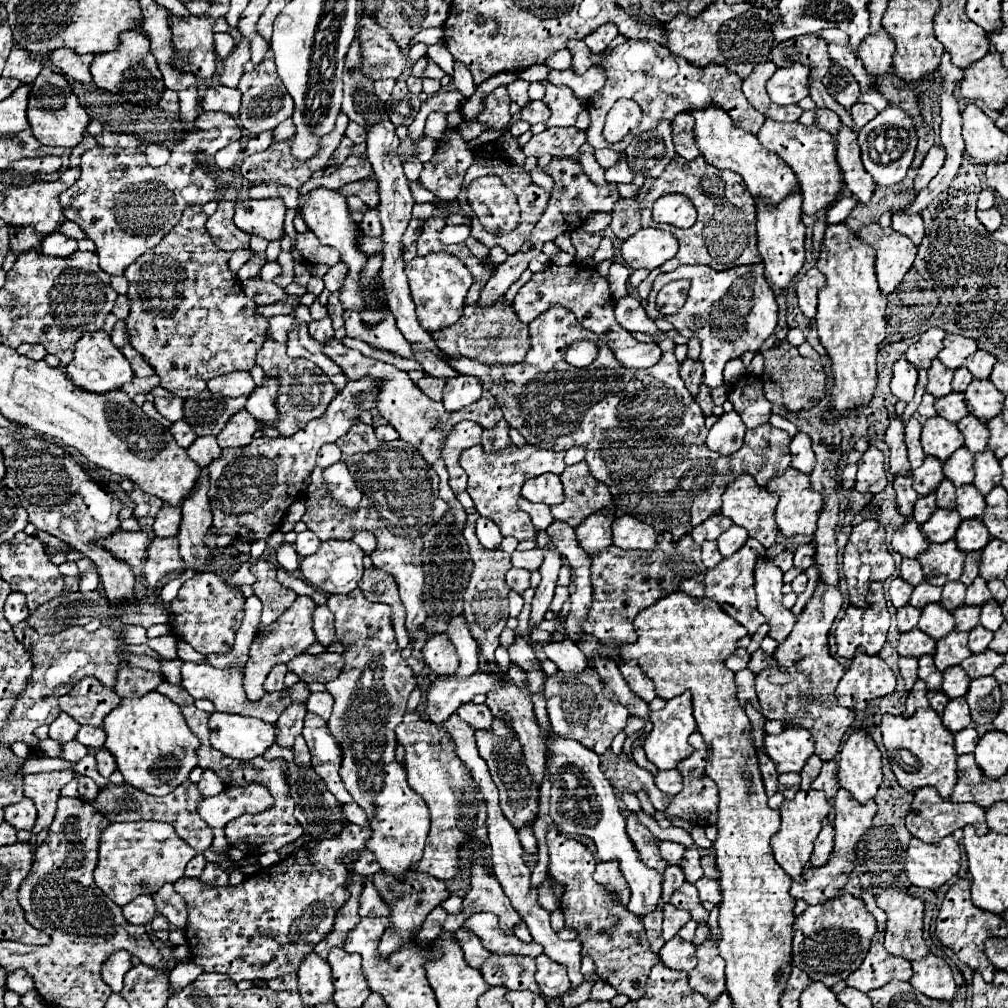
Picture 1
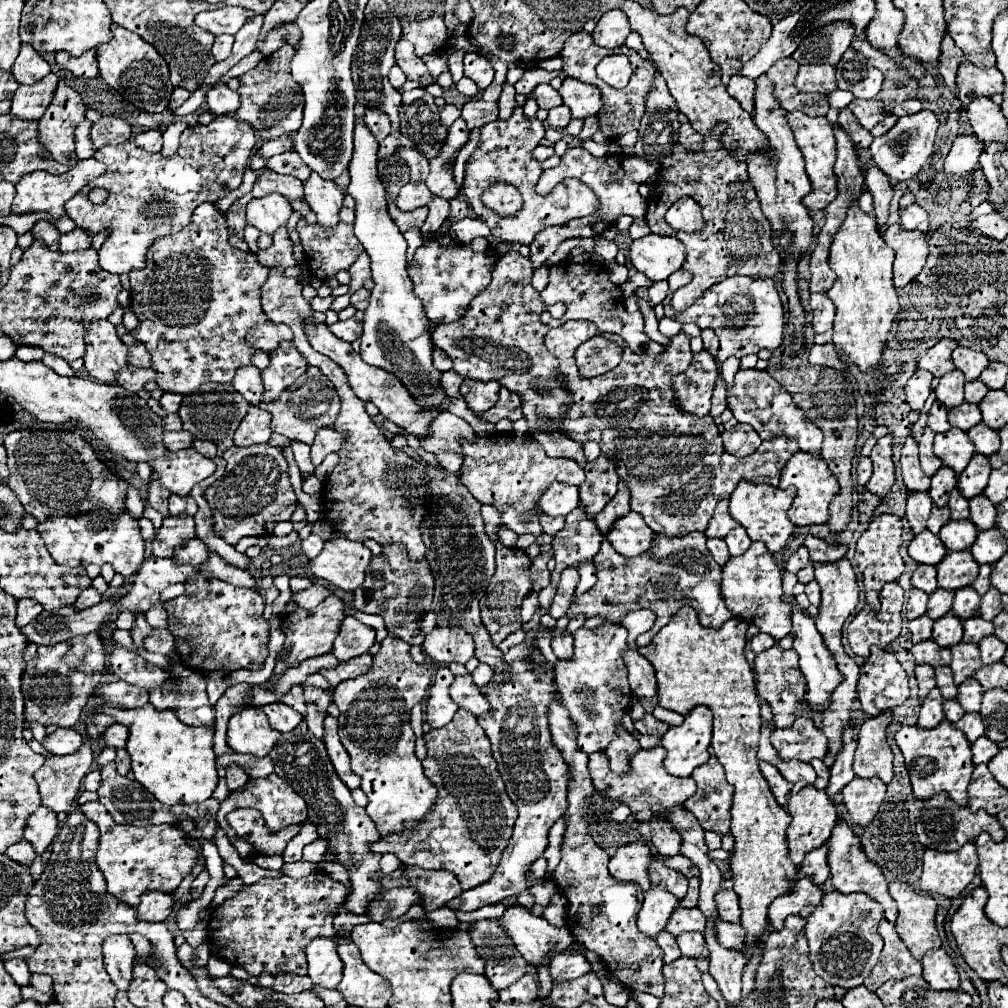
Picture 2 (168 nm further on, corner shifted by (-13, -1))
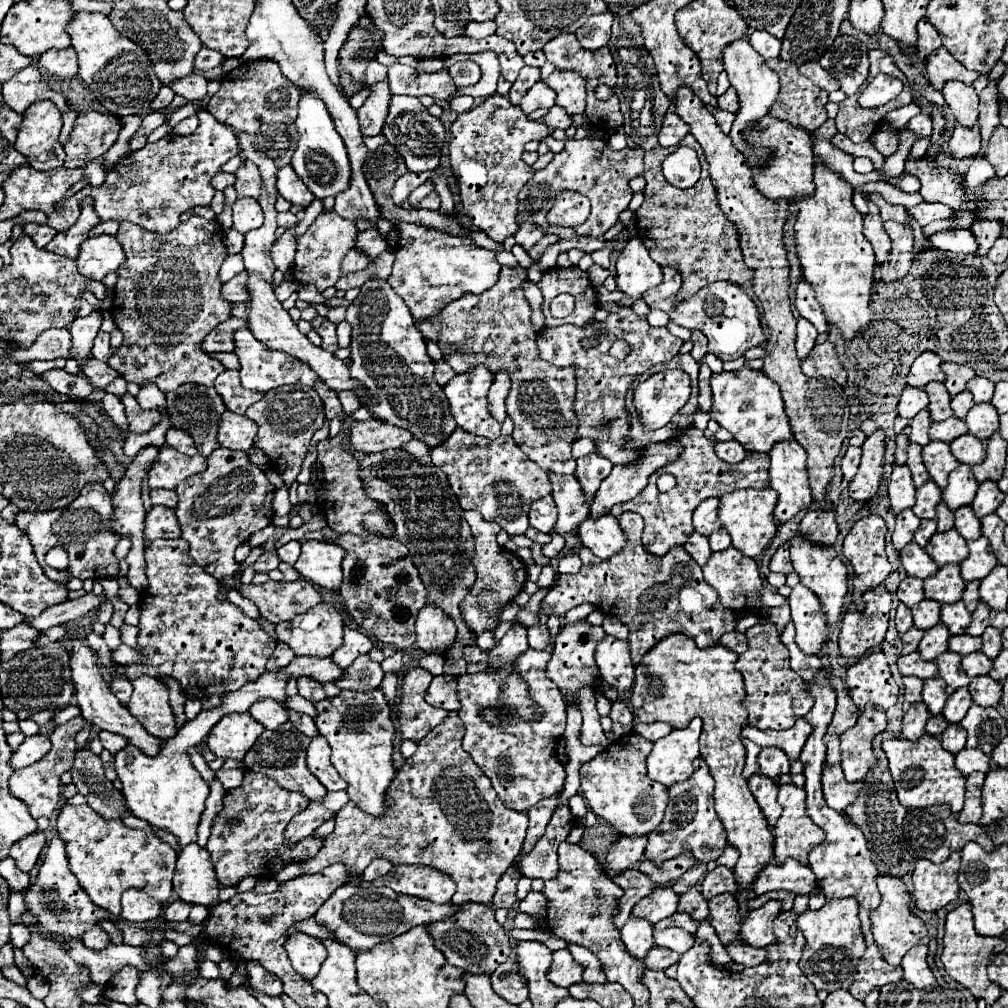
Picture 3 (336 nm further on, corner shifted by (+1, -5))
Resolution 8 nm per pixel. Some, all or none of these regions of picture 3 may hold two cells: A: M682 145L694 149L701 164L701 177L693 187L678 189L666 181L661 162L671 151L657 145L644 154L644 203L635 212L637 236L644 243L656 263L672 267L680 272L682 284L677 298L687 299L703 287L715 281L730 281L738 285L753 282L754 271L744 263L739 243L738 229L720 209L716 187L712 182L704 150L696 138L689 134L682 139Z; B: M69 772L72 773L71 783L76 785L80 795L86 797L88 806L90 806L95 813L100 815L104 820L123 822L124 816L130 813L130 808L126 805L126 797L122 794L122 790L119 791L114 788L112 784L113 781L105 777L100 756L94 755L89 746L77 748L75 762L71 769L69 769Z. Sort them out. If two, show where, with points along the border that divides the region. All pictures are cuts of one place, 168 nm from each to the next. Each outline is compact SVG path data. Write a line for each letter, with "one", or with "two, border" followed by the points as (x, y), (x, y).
A: one
B: one

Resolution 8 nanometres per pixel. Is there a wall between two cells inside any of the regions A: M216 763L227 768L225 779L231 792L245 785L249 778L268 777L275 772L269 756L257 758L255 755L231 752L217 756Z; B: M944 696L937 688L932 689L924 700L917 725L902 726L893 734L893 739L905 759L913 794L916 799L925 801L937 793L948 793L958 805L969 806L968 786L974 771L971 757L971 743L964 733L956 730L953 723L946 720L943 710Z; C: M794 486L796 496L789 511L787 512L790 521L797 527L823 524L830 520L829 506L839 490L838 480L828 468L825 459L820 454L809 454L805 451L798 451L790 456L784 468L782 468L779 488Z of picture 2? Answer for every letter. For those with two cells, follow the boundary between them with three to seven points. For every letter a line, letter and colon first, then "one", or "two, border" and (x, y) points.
A: two, border (226, 767), (235, 763), (249, 777)
B: two, border (945, 718), (931, 728), (922, 728), (916, 725)
C: one

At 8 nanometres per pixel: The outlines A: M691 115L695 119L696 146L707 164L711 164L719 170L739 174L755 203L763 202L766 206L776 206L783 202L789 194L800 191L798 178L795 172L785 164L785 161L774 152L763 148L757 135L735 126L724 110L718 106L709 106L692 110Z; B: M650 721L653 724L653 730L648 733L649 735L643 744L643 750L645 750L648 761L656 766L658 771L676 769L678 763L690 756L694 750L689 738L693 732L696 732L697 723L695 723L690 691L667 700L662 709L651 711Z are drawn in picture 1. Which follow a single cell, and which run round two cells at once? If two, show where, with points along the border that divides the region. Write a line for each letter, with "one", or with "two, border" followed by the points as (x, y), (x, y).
A: one
B: one

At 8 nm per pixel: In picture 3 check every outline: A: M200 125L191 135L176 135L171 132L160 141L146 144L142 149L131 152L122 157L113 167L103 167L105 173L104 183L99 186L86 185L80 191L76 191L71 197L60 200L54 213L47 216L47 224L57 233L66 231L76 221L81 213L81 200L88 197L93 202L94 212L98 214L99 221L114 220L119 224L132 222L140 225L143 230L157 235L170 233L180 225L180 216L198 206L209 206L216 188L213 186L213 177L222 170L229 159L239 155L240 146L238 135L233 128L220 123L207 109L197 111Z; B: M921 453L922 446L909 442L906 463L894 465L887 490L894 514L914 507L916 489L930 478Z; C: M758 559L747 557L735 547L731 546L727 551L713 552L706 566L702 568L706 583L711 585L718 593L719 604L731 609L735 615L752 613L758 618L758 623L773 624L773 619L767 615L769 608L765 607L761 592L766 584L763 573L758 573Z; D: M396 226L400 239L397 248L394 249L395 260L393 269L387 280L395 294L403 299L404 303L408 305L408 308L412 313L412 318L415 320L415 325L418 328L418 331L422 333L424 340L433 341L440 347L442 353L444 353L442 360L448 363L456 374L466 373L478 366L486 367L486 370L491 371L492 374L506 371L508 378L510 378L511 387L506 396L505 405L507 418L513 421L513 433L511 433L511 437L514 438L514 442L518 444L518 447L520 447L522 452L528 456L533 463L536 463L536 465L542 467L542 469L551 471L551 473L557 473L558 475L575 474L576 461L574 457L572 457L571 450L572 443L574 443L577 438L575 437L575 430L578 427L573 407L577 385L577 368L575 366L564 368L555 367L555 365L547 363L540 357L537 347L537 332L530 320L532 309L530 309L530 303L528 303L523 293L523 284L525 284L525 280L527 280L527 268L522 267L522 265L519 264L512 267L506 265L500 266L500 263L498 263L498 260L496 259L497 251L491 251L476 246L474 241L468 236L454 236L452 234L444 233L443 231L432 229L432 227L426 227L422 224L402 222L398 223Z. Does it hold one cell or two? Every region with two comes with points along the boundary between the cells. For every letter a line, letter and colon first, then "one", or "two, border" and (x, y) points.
A: one
B: two, border (904, 464), (909, 468), (912, 481), (917, 487)
C: one
D: two, border (501, 266), (495, 283), (489, 288), (477, 294), (466, 292), (432, 318), (415, 321)

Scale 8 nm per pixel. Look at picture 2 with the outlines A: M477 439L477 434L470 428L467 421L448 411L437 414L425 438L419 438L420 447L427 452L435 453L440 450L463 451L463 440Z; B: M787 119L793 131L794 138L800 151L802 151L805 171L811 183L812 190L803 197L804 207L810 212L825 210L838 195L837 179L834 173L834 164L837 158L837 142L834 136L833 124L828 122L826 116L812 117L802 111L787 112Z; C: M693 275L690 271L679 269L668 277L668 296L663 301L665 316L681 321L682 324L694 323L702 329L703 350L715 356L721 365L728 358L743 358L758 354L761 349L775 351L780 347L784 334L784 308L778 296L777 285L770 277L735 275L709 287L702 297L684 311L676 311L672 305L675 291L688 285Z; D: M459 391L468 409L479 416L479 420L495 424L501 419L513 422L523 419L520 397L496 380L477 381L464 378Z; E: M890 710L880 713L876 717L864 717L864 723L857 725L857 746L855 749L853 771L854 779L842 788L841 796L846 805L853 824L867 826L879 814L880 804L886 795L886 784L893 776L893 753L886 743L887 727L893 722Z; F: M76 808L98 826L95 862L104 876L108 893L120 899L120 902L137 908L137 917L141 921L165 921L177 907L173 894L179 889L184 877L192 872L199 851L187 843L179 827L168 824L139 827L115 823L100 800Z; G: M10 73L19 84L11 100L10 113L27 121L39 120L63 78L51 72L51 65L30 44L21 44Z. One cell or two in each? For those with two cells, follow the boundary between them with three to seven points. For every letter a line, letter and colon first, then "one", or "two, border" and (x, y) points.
A: one
B: one
C: two, border (702, 330), (707, 327), (717, 336), (718, 349), (715, 355)
D: two, border (501, 386), (495, 403), (479, 416)
E: two, border (855, 777), (878, 777), (885, 784)
F: two, border (172, 894), (161, 890), (147, 890), (140, 896), (136, 904), (137, 907)
G: two, border (51, 72), (48, 72), (38, 81), (31, 84), (19, 84)

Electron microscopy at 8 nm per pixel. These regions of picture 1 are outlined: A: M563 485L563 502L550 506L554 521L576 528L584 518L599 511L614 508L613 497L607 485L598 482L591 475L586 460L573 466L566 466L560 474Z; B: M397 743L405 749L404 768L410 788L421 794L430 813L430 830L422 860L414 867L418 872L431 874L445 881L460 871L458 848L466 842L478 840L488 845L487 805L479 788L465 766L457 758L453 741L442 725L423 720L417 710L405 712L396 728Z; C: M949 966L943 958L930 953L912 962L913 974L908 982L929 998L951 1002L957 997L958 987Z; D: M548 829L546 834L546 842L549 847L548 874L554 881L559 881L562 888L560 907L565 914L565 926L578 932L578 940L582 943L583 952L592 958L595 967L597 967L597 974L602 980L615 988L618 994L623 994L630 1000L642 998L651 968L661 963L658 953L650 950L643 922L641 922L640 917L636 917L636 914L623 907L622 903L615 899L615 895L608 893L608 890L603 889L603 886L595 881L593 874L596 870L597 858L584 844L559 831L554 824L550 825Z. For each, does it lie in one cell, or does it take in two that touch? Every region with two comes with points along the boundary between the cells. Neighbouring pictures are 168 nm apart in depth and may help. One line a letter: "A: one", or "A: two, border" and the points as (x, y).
A: one
B: one
C: one
D: one

